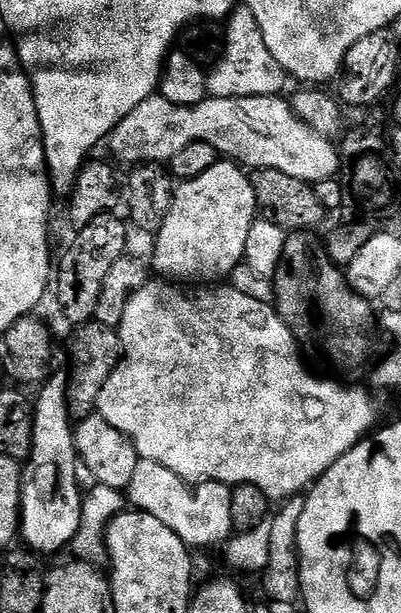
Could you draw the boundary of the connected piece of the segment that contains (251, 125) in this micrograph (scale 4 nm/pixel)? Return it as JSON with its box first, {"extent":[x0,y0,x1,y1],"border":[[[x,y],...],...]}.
{"extent":[108,94,344,185],"border":[[[161,94],[148,97],[128,118],[124,118],[115,126],[108,137],[110,152],[115,161],[123,160],[129,166],[139,164],[161,164],[170,161],[184,146],[192,146],[192,142],[208,142],[216,146],[216,150],[227,161],[233,162],[246,170],[267,168],[281,170],[292,178],[300,178],[304,182],[316,185],[321,180],[332,179],[339,175],[338,167],[344,164],[339,149],[334,148],[335,141],[329,136],[322,136],[312,126],[308,126],[294,112],[294,105],[289,99],[282,100],[281,95],[253,96],[252,98],[216,98],[211,96],[196,106],[176,106],[176,102],[168,102]]]}

